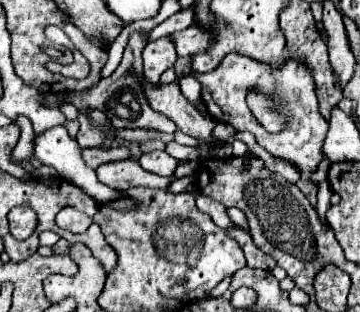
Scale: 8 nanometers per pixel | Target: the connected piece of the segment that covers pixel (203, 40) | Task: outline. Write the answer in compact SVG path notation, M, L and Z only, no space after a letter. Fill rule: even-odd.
M190 25L184 31L172 33L170 39L174 39L174 47L178 51L178 57L190 57L198 51L204 51L212 43L212 39L196 25Z

